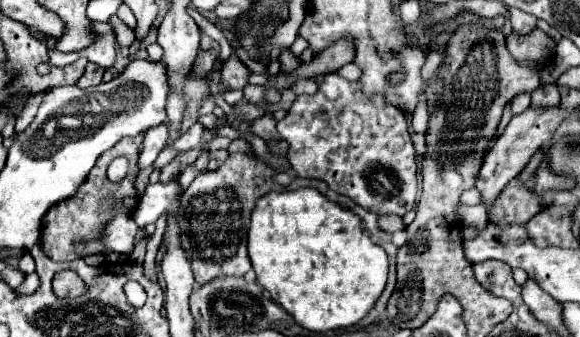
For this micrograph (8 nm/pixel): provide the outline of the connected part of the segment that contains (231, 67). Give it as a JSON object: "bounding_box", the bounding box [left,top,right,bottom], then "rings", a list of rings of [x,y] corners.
{"bounding_box":[221,53,249,89],"rings":[[[233,53],[233,57],[229,57],[225,63],[223,63],[223,69],[221,69],[221,81],[223,81],[223,87],[227,89],[243,89],[247,85],[247,79],[249,79],[249,69],[247,65],[237,57],[237,53]]]}

